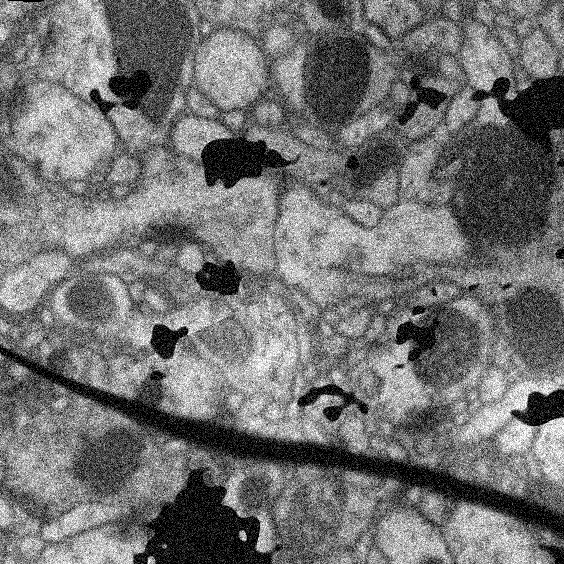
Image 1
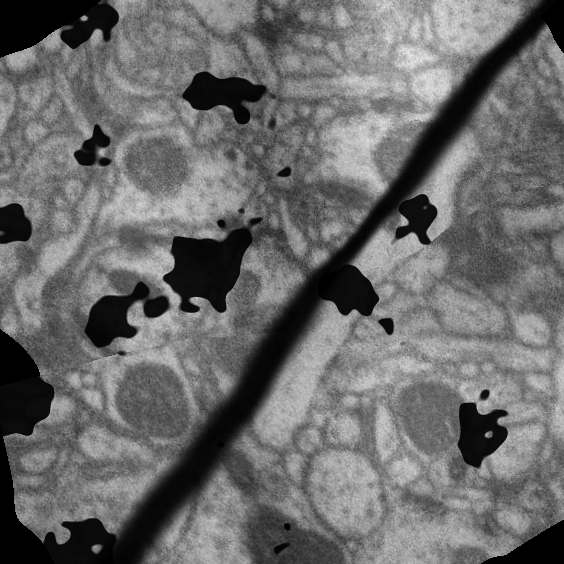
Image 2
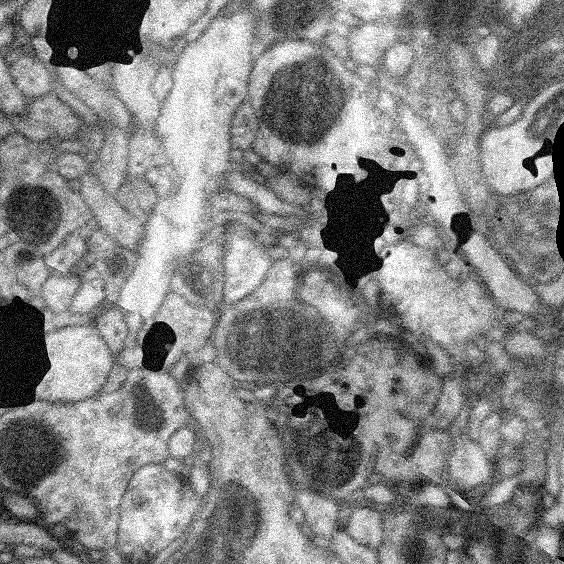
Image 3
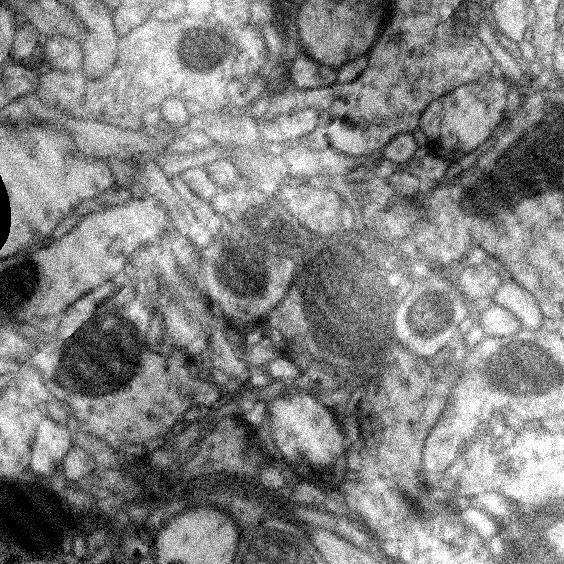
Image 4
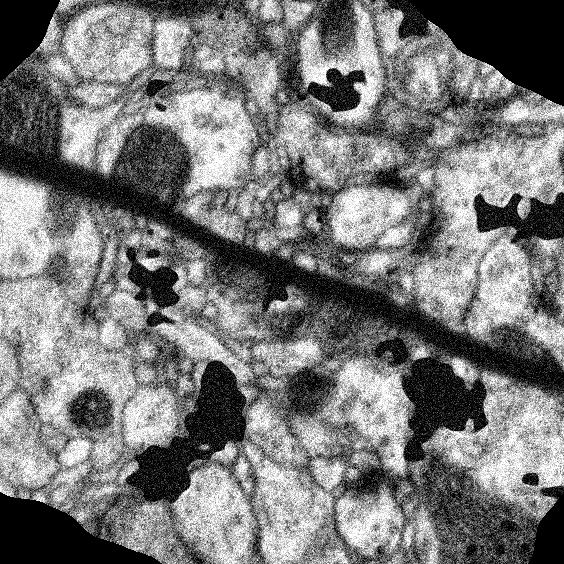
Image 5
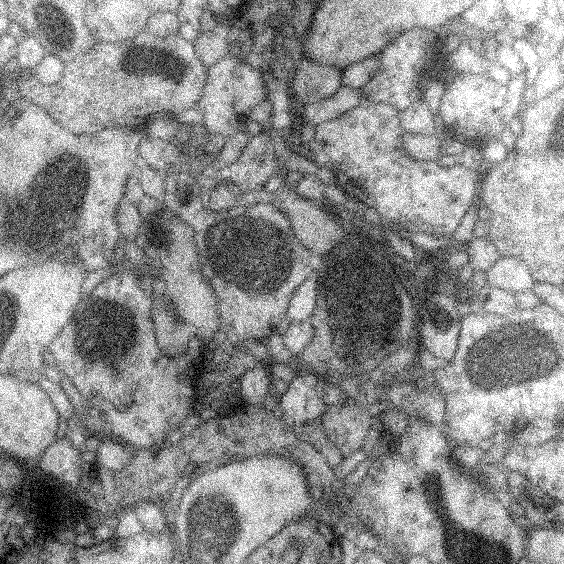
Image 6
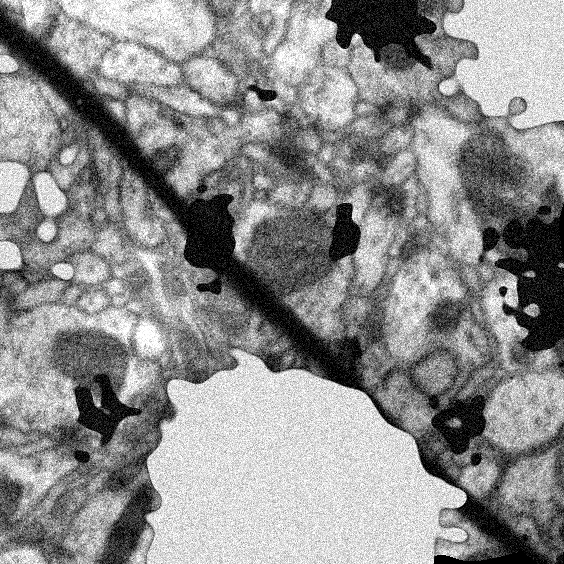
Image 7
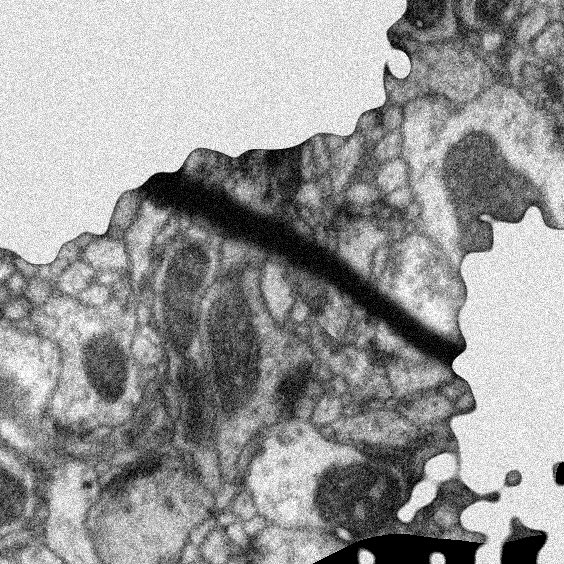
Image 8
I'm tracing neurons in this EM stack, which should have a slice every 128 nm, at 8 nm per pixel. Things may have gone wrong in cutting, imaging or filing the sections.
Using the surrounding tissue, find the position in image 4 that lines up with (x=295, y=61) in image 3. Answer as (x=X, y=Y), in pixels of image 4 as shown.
(x=64, y=355)

